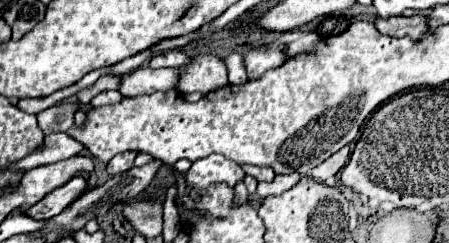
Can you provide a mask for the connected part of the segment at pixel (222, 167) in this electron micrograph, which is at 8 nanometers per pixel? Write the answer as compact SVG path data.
M221 154L201 158L193 162L193 166L187 170L187 184L193 186L193 192L199 192L209 184L219 184L219 182L235 186L243 178L245 172L241 170L241 166L237 166L233 160L227 160Z

